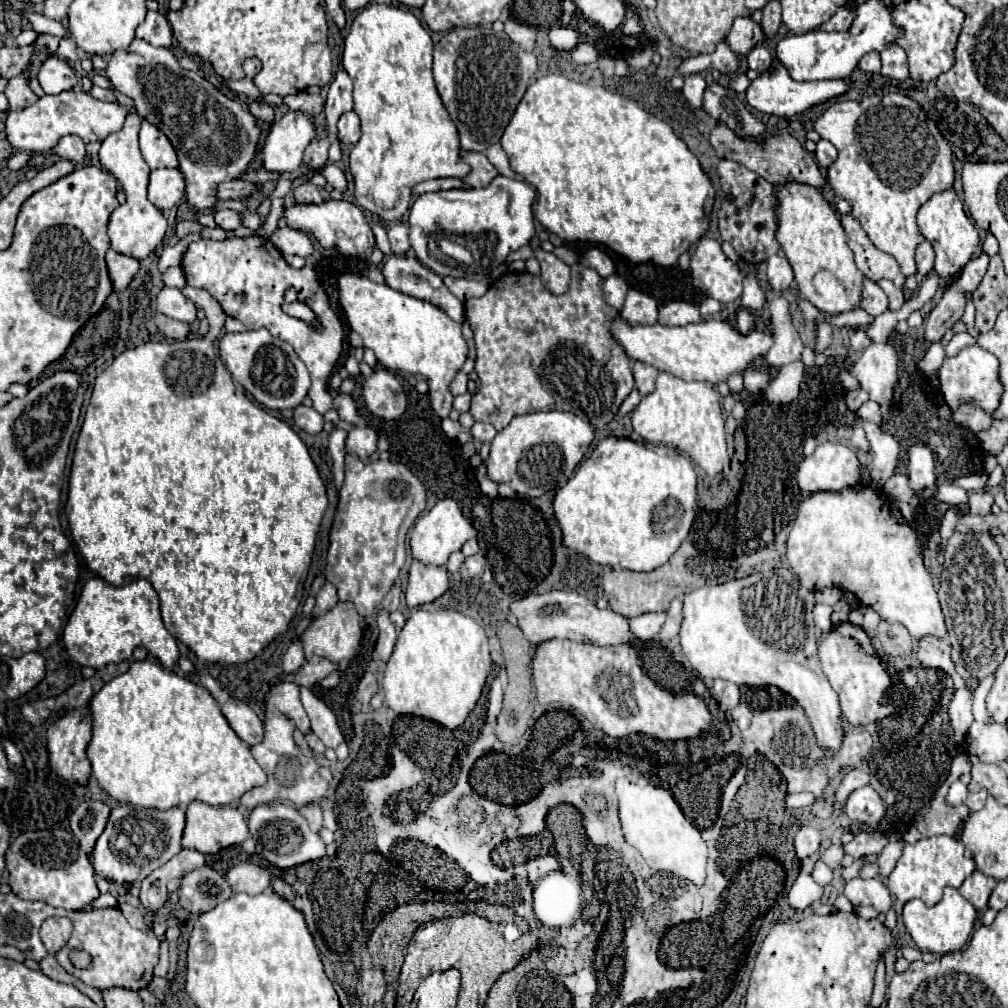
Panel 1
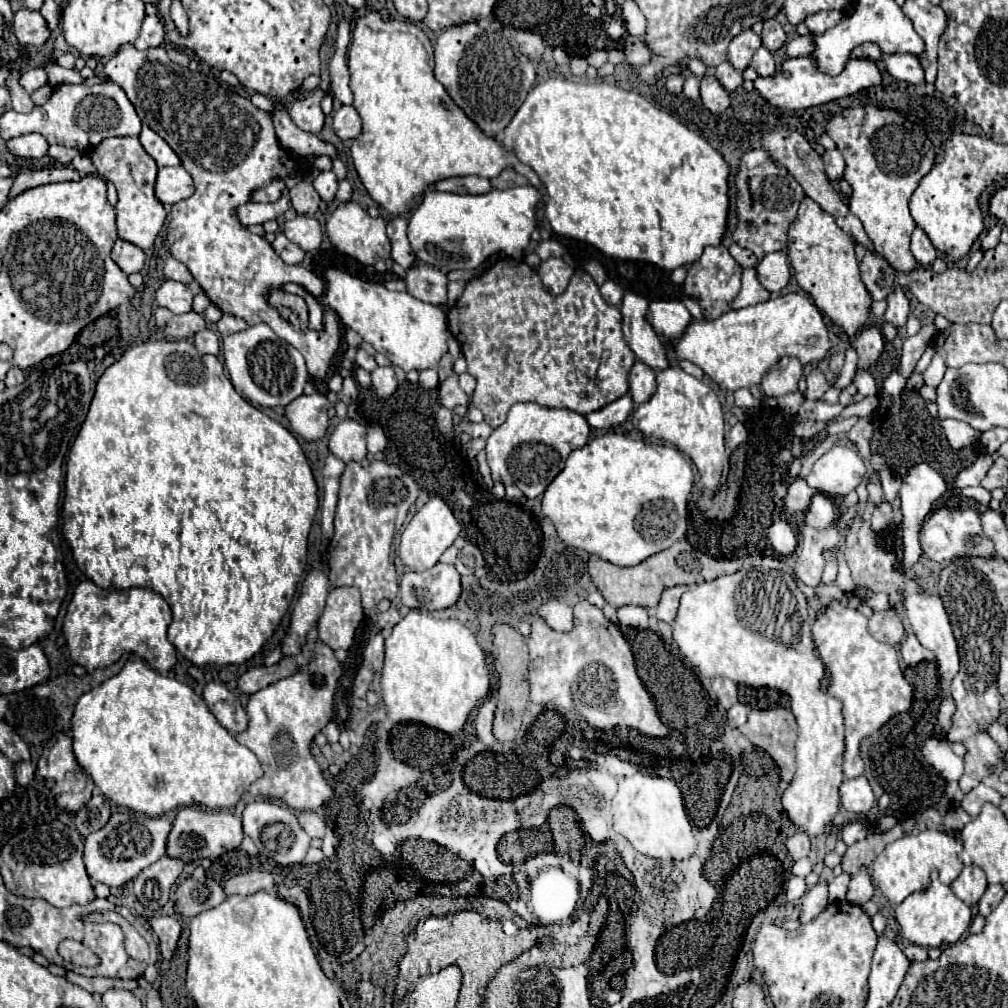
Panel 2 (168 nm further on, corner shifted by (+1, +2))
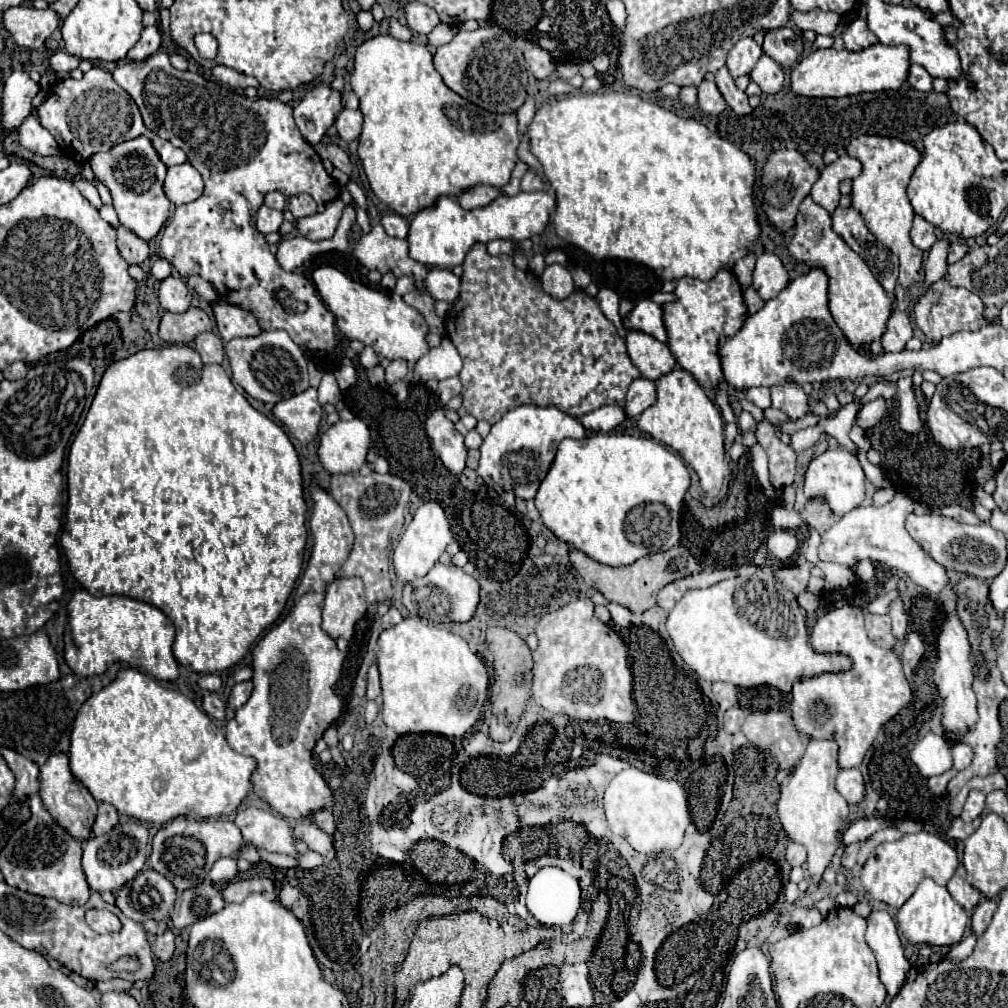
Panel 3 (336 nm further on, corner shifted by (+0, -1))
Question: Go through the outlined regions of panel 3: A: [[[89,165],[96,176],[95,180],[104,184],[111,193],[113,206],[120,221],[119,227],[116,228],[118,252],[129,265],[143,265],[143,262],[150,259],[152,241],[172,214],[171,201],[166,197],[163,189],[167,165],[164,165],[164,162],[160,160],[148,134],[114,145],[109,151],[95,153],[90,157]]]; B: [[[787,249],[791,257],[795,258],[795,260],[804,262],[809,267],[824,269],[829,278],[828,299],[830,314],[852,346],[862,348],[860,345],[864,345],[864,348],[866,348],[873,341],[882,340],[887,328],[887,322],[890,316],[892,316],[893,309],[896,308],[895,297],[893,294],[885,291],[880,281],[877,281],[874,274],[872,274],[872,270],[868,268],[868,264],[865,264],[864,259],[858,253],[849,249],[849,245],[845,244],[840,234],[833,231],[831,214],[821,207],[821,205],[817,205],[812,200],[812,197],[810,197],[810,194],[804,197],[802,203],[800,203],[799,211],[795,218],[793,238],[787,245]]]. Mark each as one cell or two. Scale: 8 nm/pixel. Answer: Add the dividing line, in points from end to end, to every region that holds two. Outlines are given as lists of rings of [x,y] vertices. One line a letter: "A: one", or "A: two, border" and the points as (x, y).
A: two, border (119, 225), (121, 224), (129, 228), (137, 236), (144, 238), (150, 243)
B: one

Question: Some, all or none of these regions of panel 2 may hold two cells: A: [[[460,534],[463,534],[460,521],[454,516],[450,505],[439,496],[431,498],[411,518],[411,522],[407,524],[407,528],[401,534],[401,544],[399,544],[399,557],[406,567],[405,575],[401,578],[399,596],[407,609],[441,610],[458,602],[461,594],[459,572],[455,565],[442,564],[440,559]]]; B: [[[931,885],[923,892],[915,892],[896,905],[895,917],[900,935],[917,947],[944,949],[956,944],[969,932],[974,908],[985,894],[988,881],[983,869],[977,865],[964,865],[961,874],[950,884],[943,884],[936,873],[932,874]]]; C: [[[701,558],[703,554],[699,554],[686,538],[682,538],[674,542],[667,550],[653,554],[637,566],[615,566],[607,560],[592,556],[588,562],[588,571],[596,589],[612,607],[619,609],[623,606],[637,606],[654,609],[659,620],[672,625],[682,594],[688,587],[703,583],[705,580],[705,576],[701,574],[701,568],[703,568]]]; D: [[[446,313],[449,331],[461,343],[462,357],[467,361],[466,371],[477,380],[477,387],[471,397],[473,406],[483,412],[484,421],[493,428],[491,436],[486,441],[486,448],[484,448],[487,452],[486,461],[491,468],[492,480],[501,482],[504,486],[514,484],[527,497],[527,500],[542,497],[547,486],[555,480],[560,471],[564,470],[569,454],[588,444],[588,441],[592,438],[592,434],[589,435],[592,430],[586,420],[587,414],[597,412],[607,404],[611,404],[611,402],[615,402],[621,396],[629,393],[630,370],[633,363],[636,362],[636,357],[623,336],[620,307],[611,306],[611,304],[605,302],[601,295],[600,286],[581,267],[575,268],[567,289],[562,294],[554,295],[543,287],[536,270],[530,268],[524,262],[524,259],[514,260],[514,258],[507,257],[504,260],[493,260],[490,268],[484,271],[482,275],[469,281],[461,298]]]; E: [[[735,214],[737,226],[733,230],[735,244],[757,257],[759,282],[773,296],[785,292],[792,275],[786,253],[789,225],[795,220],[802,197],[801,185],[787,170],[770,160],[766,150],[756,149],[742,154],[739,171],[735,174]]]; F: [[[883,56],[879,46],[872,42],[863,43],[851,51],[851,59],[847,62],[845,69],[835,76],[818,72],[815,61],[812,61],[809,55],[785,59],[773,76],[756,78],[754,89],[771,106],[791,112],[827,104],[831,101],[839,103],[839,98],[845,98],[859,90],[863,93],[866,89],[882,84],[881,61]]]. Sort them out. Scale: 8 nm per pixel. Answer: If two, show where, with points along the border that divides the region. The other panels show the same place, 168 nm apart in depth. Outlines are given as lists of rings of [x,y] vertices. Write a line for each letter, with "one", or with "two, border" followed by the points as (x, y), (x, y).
A: two, border (439, 561), (422, 571), (406, 570)
B: two, border (950, 885), (952, 891), (973, 908)
C: two, border (688, 586), (682, 584), (667, 587), (660, 594), (660, 598), (654, 608)
D: two, border (585, 417), (572, 409), (523, 401), (516, 402), (505, 419), (493, 429)
E: two, border (785, 251), (783, 249), (771, 251), (758, 261)
F: two, border (851, 57), (870, 59), (880, 63)

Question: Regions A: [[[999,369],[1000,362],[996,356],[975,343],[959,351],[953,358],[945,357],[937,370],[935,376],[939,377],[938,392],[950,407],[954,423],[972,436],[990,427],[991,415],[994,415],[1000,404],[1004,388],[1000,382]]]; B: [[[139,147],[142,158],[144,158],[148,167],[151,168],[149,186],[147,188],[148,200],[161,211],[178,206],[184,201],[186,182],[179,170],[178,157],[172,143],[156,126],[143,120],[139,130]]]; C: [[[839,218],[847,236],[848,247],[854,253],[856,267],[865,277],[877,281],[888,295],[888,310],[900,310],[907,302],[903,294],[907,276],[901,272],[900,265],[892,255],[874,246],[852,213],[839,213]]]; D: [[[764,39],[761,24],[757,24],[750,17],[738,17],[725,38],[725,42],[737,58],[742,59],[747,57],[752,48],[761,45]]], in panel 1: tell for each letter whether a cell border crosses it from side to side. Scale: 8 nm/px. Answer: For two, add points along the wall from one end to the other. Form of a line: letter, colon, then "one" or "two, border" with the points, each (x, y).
A: two, border (951, 410), (963, 403), (968, 403), (990, 415)
B: two, border (178, 169), (162, 167), (151, 170)
C: two, border (876, 280), (889, 279), (902, 291)
D: one

